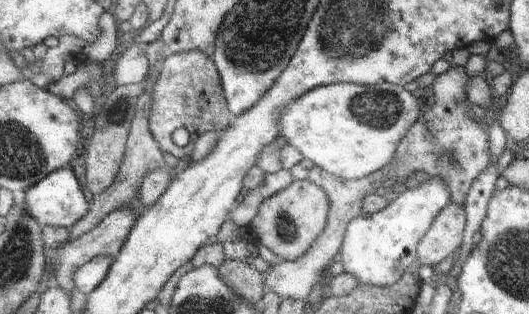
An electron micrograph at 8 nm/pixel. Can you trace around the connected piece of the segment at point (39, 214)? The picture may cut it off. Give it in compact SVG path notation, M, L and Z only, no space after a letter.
M68 168L49 173L43 181L33 185L21 196L24 198L28 213L35 218L40 227L53 225L71 229L71 226L75 225L77 220L81 221L90 209L90 204L87 204L75 174Z

